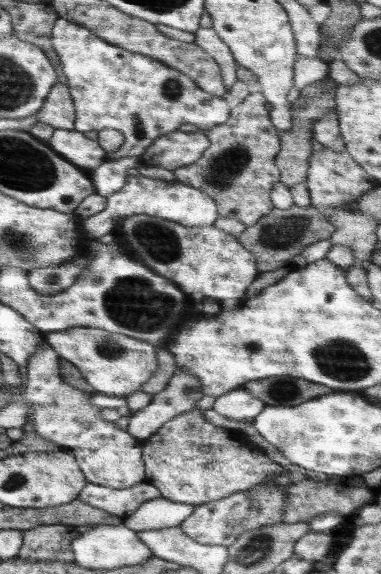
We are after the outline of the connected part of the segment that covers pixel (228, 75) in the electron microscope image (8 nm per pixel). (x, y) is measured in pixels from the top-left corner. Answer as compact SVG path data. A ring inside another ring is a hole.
M201 28L194 33L194 42L203 48L215 61L221 69L223 83L227 90L237 81L238 63L233 58L229 46L220 38L218 33L212 28Z

